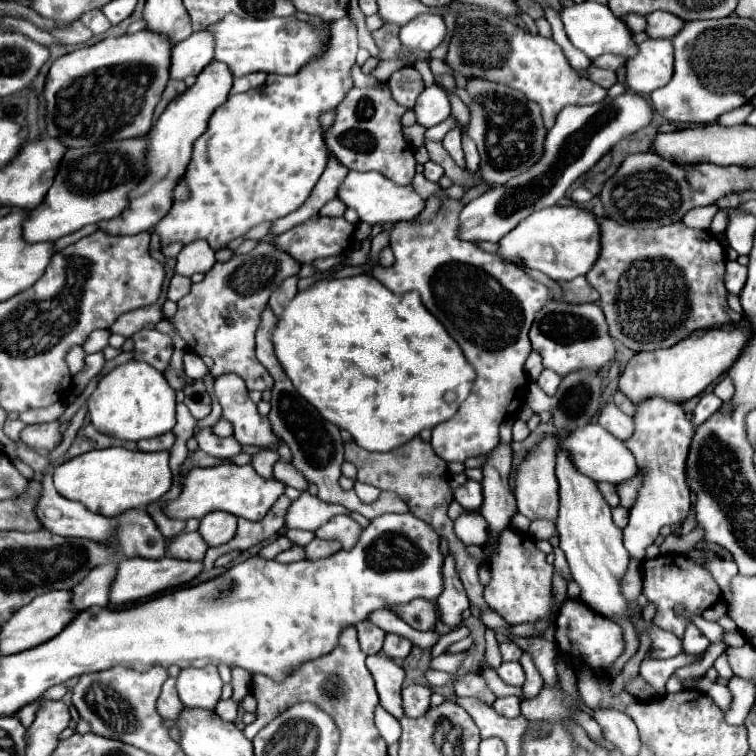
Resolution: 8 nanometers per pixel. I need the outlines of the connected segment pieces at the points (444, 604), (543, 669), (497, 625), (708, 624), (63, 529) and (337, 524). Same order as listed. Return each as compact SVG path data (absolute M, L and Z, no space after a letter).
M453 555L445 557L445 565L443 565L443 579L445 579L445 589L437 599L437 609L439 609L439 619L455 629L461 625L463 621L463 611L469 609L469 599L465 595L463 583L459 581L457 569L455 569L455 559Z
M509 635L509 639L513 643L517 643L521 649L531 651L533 663L539 669L544 683L552 687L557 679L557 671L555 671L555 657L557 657L557 645L553 641L547 641L543 637L533 637L533 639L525 639L525 637L517 637L517 635Z
M485 609L481 611L483 623L491 629L509 629L509 625L505 625L505 619L501 619L501 615L497 615L493 609Z
M701 615L692 617L692 622L699 627L699 631L711 641L711 643L723 643L723 635L725 635L725 629L719 625L719 623L713 623L713 621L705 621Z
M45 475L43 477L43 495L37 503L37 517L41 519L43 527L55 535L61 535L61 537L83 537L83 539L91 539L91 541L97 541L97 543L109 543L111 537L113 537L113 521L109 517L103 517L103 515L97 515L97 513L91 513L83 507L83 503L77 503L77 501L69 501L65 497L61 497L57 493L57 489L53 487L53 477L51 475Z
M335 515L323 527L315 531L319 539L337 539L343 543L343 549L349 549L357 543L361 527L349 515Z

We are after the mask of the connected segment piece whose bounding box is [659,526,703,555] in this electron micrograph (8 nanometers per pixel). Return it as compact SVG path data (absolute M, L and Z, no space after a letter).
M696 526L690 533L685 536L670 534L663 544L659 547L661 554L677 553L687 554L695 549L698 542L703 539L703 529Z

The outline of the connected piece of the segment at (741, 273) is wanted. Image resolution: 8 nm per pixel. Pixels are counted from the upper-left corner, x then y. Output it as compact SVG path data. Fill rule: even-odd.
M727 261L727 267L725 267L725 287L727 287L727 291L739 295L745 281L747 281L747 267L739 265L735 261Z

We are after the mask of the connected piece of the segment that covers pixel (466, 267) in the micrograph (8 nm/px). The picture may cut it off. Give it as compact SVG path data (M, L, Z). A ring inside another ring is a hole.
M443 199L439 211L433 215L433 219L425 223L411 223L411 221L397 221L391 223L389 229L389 247L393 249L395 263L393 267L373 267L373 275L393 293L407 293L407 291L419 291L423 305L429 309L431 315L435 315L447 333L459 343L465 359L475 369L477 377L473 381L473 389L465 403L457 409L457 415L453 419L437 425L431 429L431 447L447 463L463 463L469 457L485 455L493 451L499 443L499 425L509 415L515 415L517 409L523 405L525 399L525 387L527 387L527 375L523 371L523 363L527 355L531 353L529 343L529 327L533 323L533 315L549 301L549 287L543 283L537 283L527 273L523 273L521 267L501 259L495 253L485 253L477 247L473 241L461 241L457 237L459 227L459 213L463 203L459 199Z

